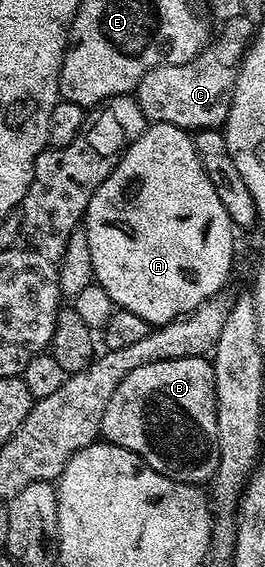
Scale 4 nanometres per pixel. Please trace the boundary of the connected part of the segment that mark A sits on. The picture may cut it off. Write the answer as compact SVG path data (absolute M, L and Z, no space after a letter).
M158 122L149 125L144 133L128 143L110 176L106 176L106 180L102 180L102 184L94 192L88 205L88 212L82 219L82 226L88 231L90 240L90 260L94 264L95 285L104 289L106 296L110 296L115 306L134 312L134 316L142 316L142 320L146 320L152 328L164 326L167 322L173 322L175 318L183 318L190 311L197 310L203 302L216 297L225 289L224 285L232 274L232 253L236 250L237 231L230 216L226 216L226 208L222 208L222 200L218 200L218 192L214 192L214 184L210 184L210 176L206 176L202 168L202 160L198 160L198 152L192 143L192 134L174 124Z

